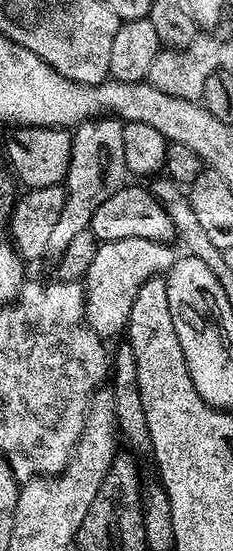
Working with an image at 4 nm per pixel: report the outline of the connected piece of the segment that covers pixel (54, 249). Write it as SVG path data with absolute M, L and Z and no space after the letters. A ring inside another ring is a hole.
M99 117L78 124L72 131L72 161L64 180L66 200L60 217L52 228L52 238L48 240L49 254L57 257L68 249L76 233L88 230L93 214L104 201L120 190L128 179L124 161L124 131L122 123L113 117Z

